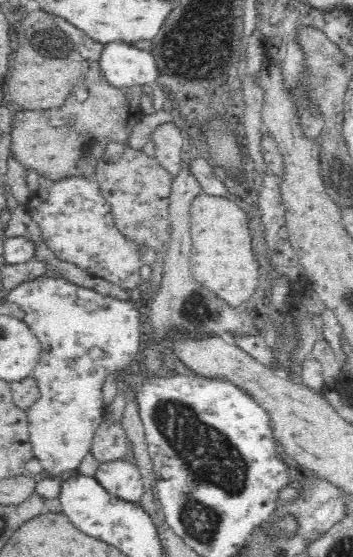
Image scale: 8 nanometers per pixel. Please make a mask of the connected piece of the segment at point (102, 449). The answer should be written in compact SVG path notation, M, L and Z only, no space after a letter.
M100 420L92 437L91 453L100 463L121 460L130 449L130 441L122 422Z

